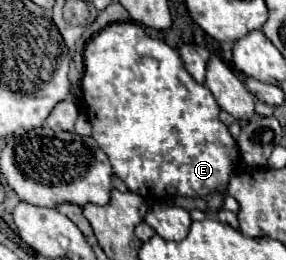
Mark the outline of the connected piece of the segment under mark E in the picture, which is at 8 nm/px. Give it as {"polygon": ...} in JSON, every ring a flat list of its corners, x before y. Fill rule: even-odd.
{"polygon":[[112,23,88,41,84,67,82,91,88,105,92,137,108,155,114,173,132,193,148,201,158,201,170,191,186,197,206,197,226,189,238,161,238,145,228,127,218,119,220,107,212,91,188,75,176,49,160,39,148,37,140,23]]}

